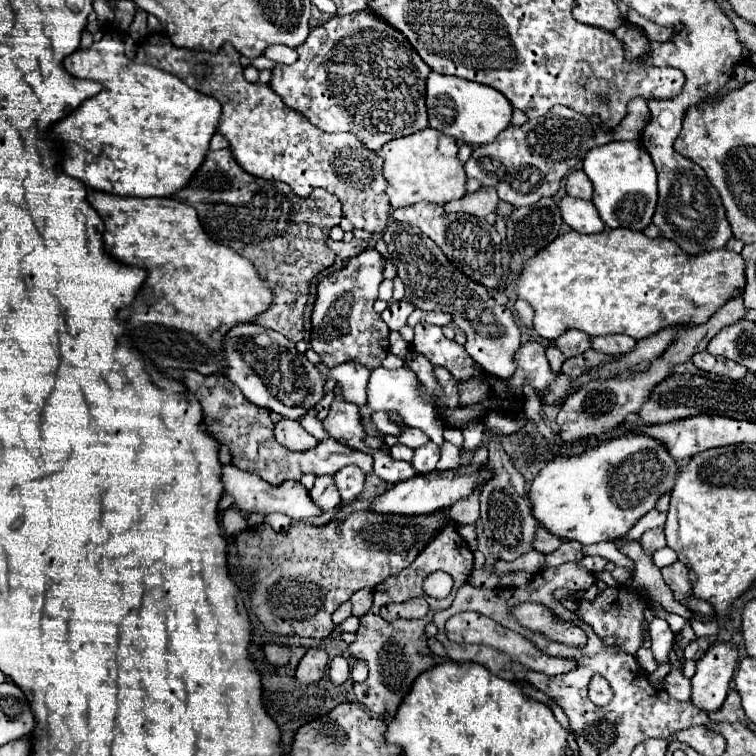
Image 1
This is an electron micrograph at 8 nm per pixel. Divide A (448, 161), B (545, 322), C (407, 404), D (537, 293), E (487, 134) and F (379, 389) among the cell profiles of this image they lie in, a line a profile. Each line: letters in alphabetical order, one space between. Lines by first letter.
A
B D
C F
E

